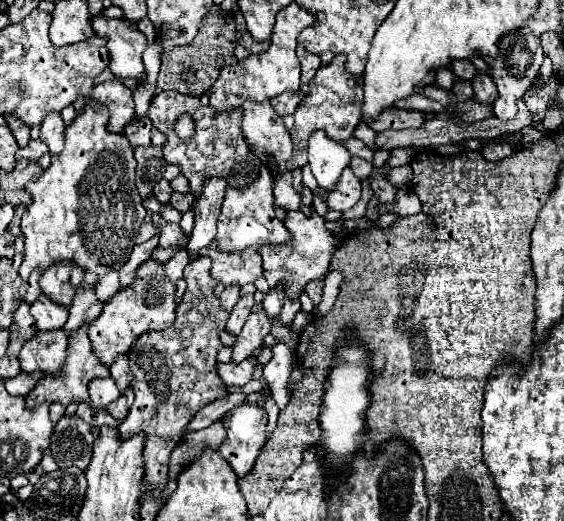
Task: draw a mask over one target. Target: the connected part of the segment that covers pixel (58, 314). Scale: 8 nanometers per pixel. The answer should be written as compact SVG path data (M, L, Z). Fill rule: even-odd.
M39 295L37 301L31 305L31 315L39 331L57 331L65 325L69 309L53 303L47 295Z

